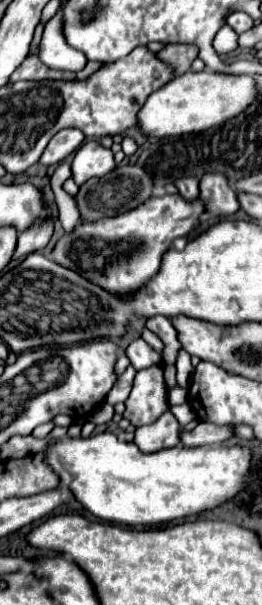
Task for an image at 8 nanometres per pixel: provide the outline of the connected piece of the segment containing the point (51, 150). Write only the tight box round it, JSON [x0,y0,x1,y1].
[41,129,83,165]

